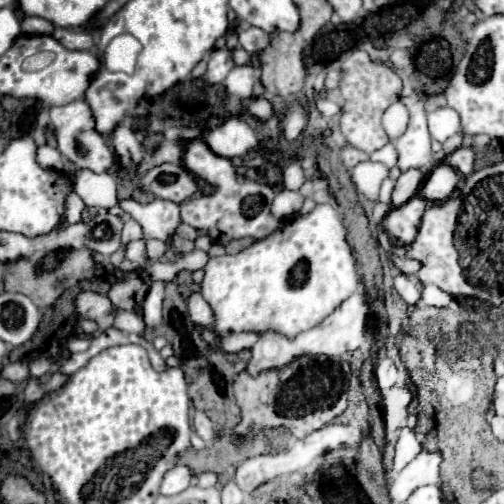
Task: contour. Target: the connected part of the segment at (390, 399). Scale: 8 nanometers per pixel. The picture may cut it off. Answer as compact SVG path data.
M392 387L388 391L384 391L382 395L382 405L384 405L384 429L386 435L390 431L396 431L400 427L400 421L406 419L408 415L408 405L414 399L412 389L398 389Z

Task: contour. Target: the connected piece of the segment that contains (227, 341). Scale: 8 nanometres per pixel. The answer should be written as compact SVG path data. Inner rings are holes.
M230 333L222 339L222 349L226 353L238 353L242 349L250 349L258 341L256 333Z

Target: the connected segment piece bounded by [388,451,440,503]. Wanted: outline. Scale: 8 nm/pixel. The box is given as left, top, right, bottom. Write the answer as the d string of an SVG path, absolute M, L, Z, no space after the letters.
M422 451L400 471L396 481L390 485L388 489L390 501L392 503L406 501L416 487L440 483L438 471L440 471L440 453Z

